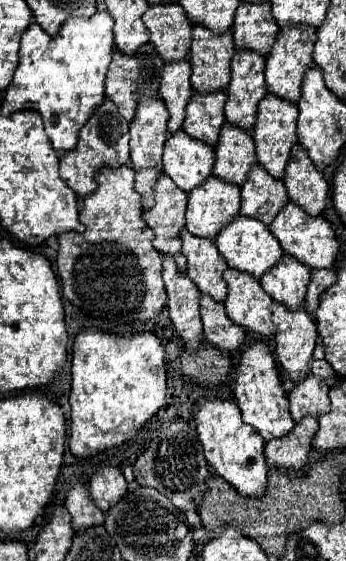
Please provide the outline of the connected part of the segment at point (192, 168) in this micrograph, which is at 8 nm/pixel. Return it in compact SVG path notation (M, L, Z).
M178 129L168 135L162 161L164 171L172 177L172 181L188 193L212 173L214 147L200 139L192 139L186 131Z

